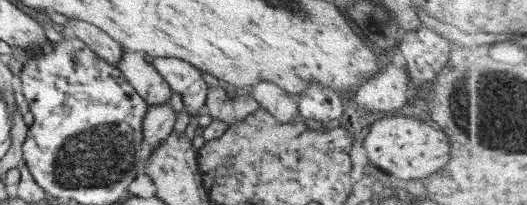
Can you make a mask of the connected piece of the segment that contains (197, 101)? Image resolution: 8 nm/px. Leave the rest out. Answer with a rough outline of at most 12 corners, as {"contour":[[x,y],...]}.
{"contour":[[171,57],[151,63],[179,93],[188,117],[198,115],[208,89],[189,63]]}

